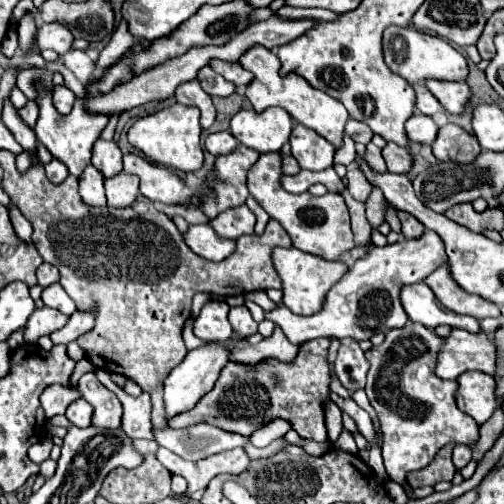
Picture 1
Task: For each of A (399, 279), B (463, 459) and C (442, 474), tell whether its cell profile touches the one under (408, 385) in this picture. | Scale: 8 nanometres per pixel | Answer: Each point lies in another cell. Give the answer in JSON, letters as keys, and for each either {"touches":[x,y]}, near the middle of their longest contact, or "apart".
{"A":{"touches":[396,327]},"B":{"touches":[463,444]},"C":{"touches":[429,461]}}

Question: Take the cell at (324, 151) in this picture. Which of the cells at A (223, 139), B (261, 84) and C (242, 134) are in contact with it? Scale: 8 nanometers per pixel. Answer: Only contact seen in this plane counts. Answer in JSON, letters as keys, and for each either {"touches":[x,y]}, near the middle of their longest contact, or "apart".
{"A":"apart","B":{"touches":[318,134]},"C":{"touches":[290,134]}}

